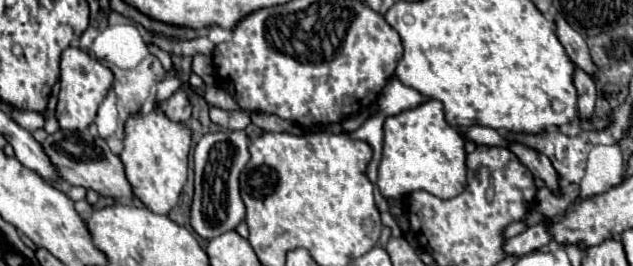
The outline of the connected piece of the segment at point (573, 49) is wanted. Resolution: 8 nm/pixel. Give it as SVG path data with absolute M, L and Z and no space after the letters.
M554 16L554 24L556 24L556 36L558 36L560 44L564 46L566 54L572 58L574 64L578 64L582 70L586 70L592 76L594 64L590 62L586 40L576 30L572 30L570 24L562 16Z

